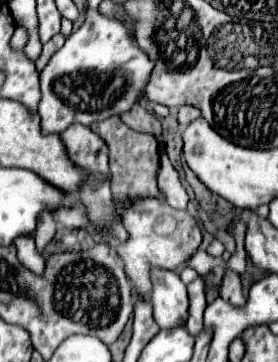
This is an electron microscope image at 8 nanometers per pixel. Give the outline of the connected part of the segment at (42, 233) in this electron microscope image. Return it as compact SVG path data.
M50 213L40 215L40 227L38 227L36 235L34 235L38 253L42 253L42 251L48 247L48 243L50 243L52 237L54 237L54 233L56 233L56 221L52 219L52 215L50 215Z

